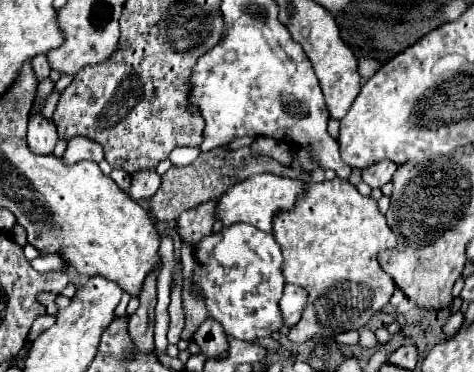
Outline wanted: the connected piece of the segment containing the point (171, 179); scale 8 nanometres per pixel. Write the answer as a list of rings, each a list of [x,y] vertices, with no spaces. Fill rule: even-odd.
[[[249,146],[239,148],[235,152],[231,152],[229,148],[215,148],[211,152],[201,152],[199,158],[189,164],[189,166],[171,166],[163,176],[161,176],[161,186],[157,190],[157,194],[149,200],[151,206],[151,214],[157,220],[163,222],[171,222],[177,220],[179,214],[183,210],[195,208],[211,198],[219,198],[223,192],[227,192],[231,186],[247,180],[249,176],[255,174],[263,174],[263,172],[273,172],[273,174],[283,174],[283,176],[295,176],[295,178],[311,178],[307,172],[303,170],[293,170],[287,166],[281,166],[277,160],[265,156],[265,154],[253,154]]]

